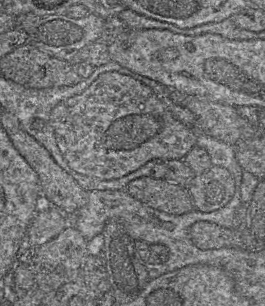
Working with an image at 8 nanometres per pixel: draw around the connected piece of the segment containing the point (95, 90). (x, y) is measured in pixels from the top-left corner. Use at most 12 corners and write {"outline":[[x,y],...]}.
{"outline":[[101,74],[50,113],[70,168],[101,180],[182,160],[200,133],[150,87]]}

